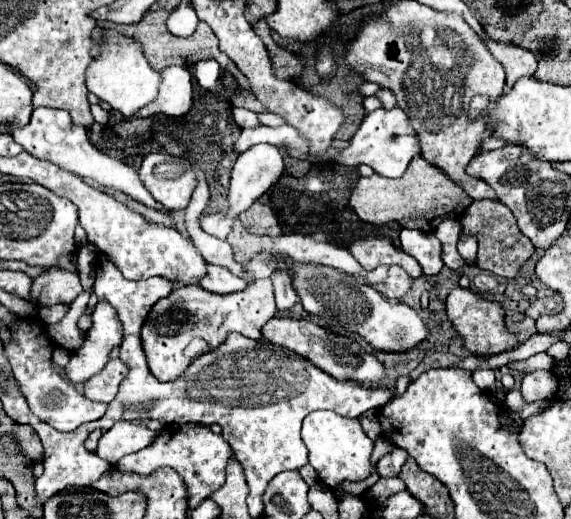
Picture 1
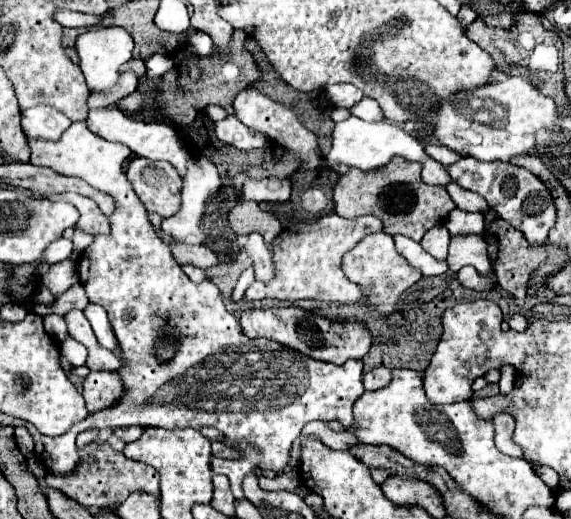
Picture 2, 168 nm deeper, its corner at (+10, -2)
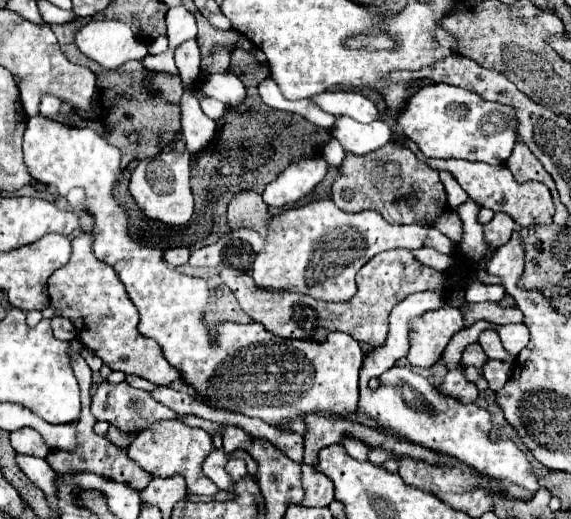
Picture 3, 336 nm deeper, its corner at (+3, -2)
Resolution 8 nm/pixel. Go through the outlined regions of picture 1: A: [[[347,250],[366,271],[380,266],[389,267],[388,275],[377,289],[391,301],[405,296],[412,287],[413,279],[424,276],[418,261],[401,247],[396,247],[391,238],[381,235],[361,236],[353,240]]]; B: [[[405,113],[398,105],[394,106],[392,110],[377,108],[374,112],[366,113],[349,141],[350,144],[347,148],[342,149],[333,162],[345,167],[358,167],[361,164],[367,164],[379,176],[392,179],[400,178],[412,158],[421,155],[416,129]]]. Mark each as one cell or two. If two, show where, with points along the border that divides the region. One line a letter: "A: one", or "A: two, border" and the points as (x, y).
A: two, border (389, 267), (392, 264), (399, 265), (412, 279)
B: one

